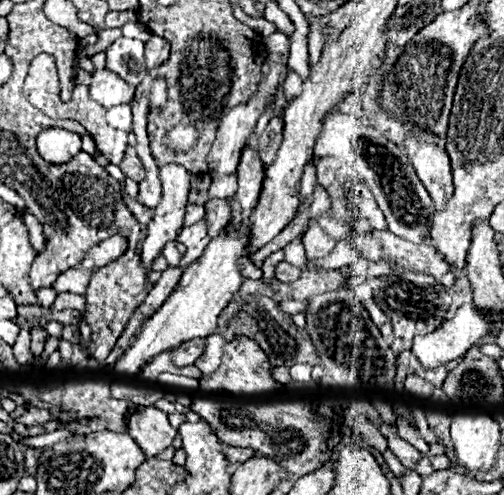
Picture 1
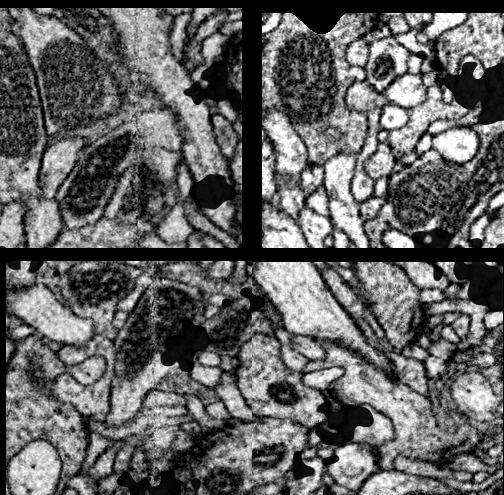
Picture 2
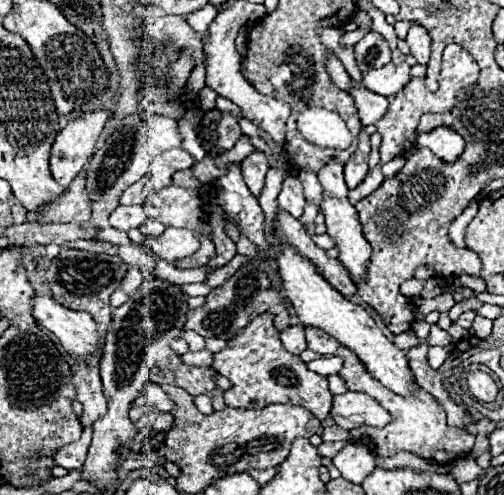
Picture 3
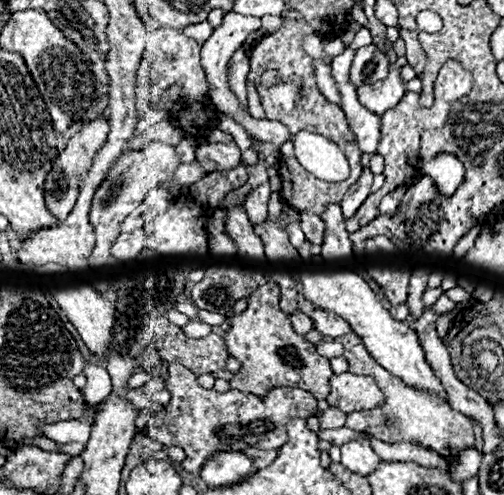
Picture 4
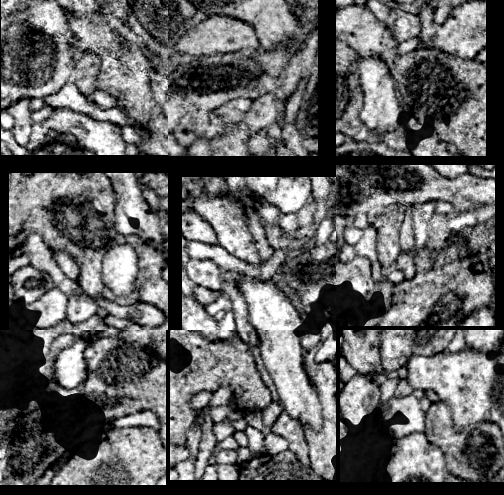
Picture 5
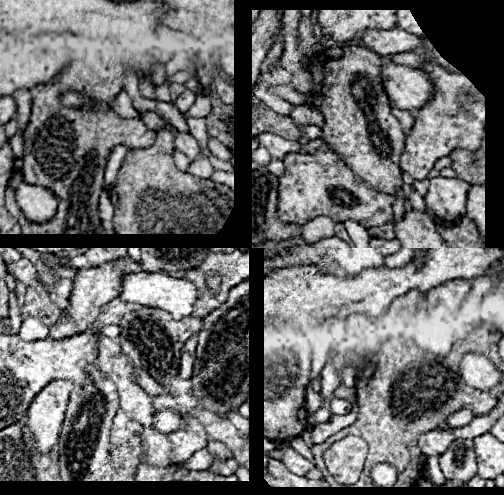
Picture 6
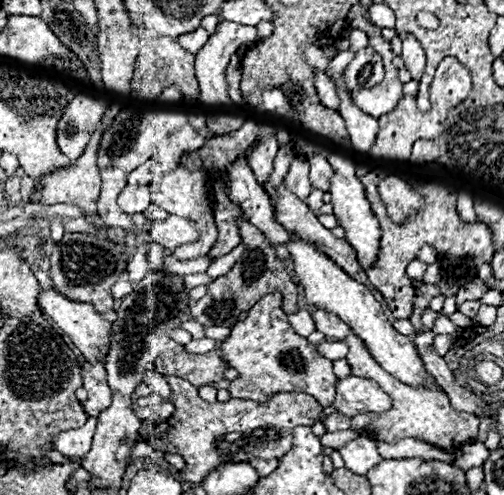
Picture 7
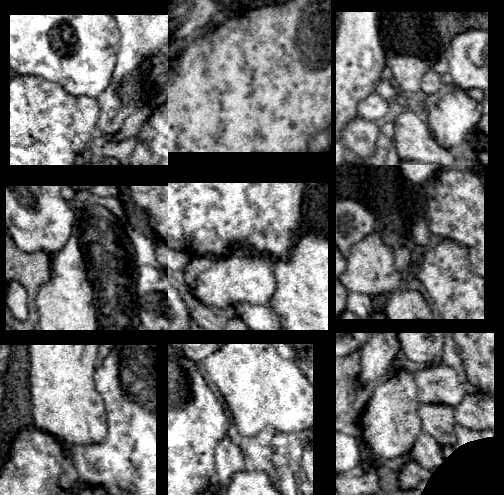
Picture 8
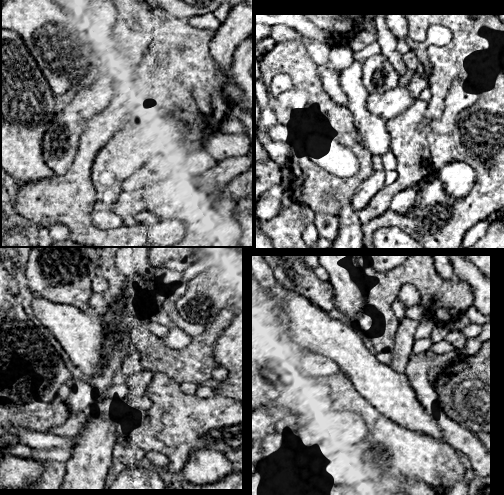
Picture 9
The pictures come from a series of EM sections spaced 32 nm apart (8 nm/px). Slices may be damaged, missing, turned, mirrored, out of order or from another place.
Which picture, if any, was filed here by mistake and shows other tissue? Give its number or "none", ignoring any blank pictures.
8

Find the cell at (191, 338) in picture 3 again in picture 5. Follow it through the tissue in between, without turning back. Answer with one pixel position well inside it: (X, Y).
(353, 235)

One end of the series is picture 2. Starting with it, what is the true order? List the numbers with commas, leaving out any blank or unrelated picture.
2, 1, 6, 5, 3, 7, 4, 9

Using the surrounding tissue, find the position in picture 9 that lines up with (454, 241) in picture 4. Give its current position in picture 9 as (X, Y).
(465, 230)

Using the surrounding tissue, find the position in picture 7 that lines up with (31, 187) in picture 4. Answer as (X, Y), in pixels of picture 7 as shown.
(41, 128)

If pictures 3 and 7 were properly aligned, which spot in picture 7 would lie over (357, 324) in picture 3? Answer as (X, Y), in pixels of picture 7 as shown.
(363, 305)

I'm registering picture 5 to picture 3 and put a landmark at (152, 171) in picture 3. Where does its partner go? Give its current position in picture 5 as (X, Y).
(206, 116)

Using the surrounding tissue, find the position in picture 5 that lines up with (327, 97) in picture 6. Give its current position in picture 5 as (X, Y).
(433, 274)

